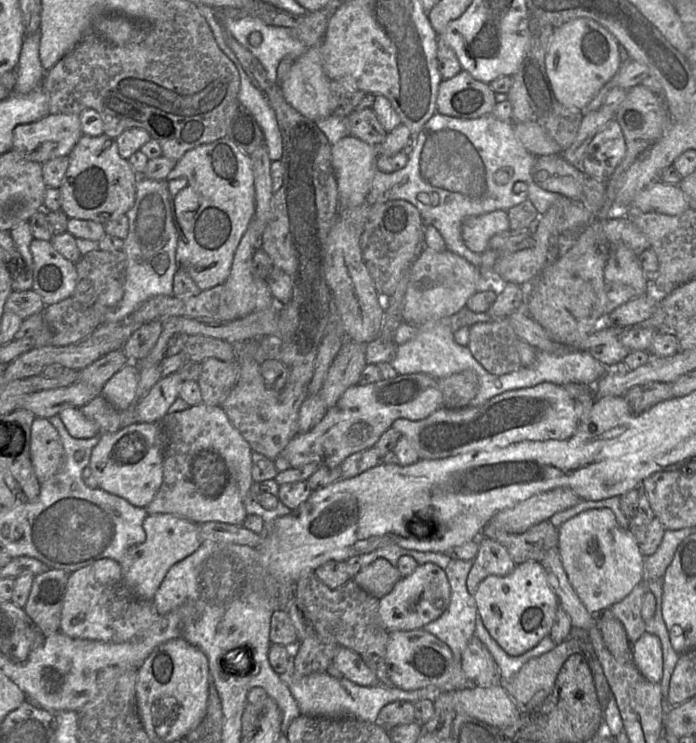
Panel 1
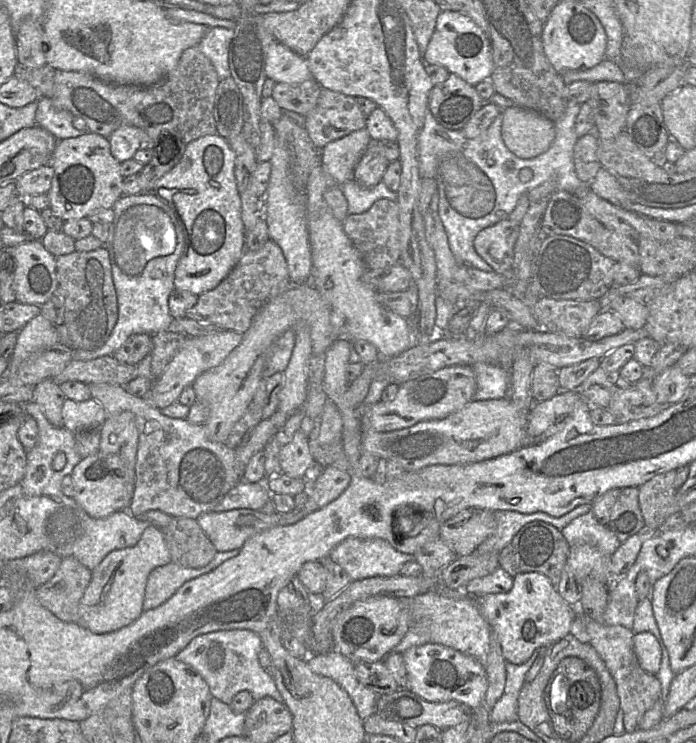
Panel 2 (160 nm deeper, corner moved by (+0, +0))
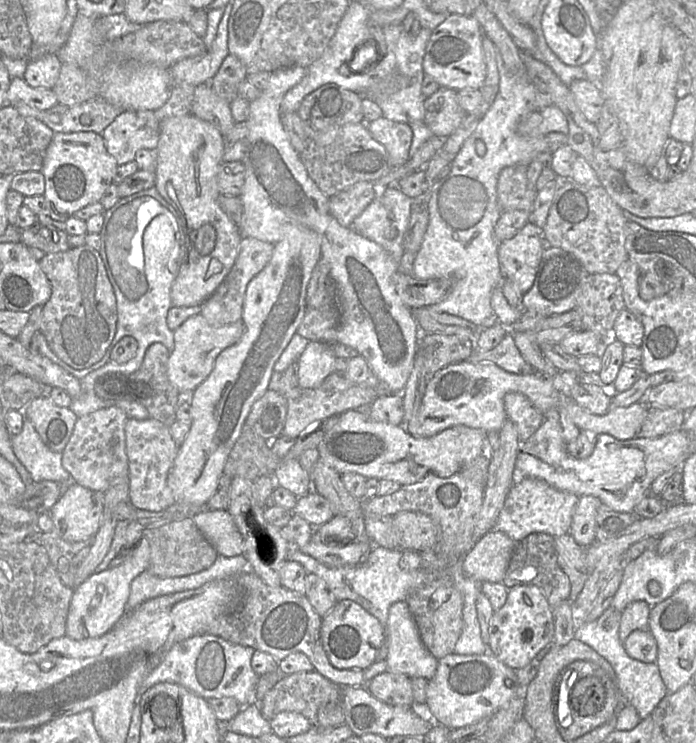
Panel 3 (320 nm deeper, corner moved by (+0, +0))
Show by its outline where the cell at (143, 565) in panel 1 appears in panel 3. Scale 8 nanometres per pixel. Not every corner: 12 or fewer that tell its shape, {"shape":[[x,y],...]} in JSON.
{"shape":[[141,537],[131,558],[73,590],[65,635],[99,637],[127,612],[131,582],[147,570]]}

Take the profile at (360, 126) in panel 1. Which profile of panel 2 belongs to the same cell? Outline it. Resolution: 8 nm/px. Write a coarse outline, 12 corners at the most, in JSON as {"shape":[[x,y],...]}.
{"shape":[[322,88],[304,128],[319,149],[366,127],[356,98]]}

